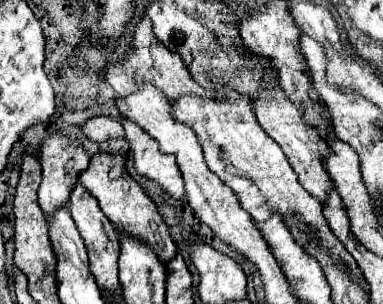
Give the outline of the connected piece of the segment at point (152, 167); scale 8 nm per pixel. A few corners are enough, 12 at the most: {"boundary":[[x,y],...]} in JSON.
{"boundary":[[121,117],[137,173],[181,199],[183,179],[175,157]]}

